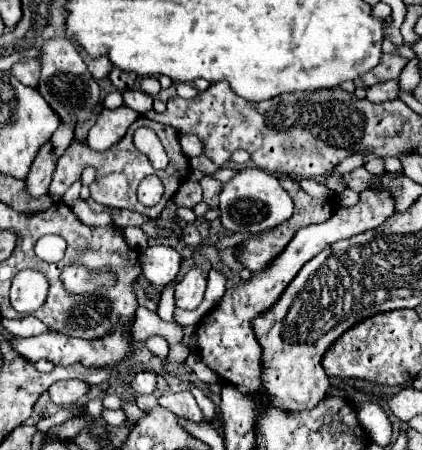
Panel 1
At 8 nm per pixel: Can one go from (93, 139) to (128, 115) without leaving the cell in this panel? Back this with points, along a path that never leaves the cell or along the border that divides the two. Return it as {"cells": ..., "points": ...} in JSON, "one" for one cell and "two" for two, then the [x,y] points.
{"cells":"one","points":[[109,127]]}

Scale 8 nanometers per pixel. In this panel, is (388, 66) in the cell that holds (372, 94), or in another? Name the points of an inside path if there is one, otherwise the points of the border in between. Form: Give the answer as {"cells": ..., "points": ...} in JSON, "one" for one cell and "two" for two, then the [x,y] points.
{"cells":"two","points":[[365,87],[373,86],[374,84],[379,84],[380,82],[387,82],[388,80],[399,81]]}

